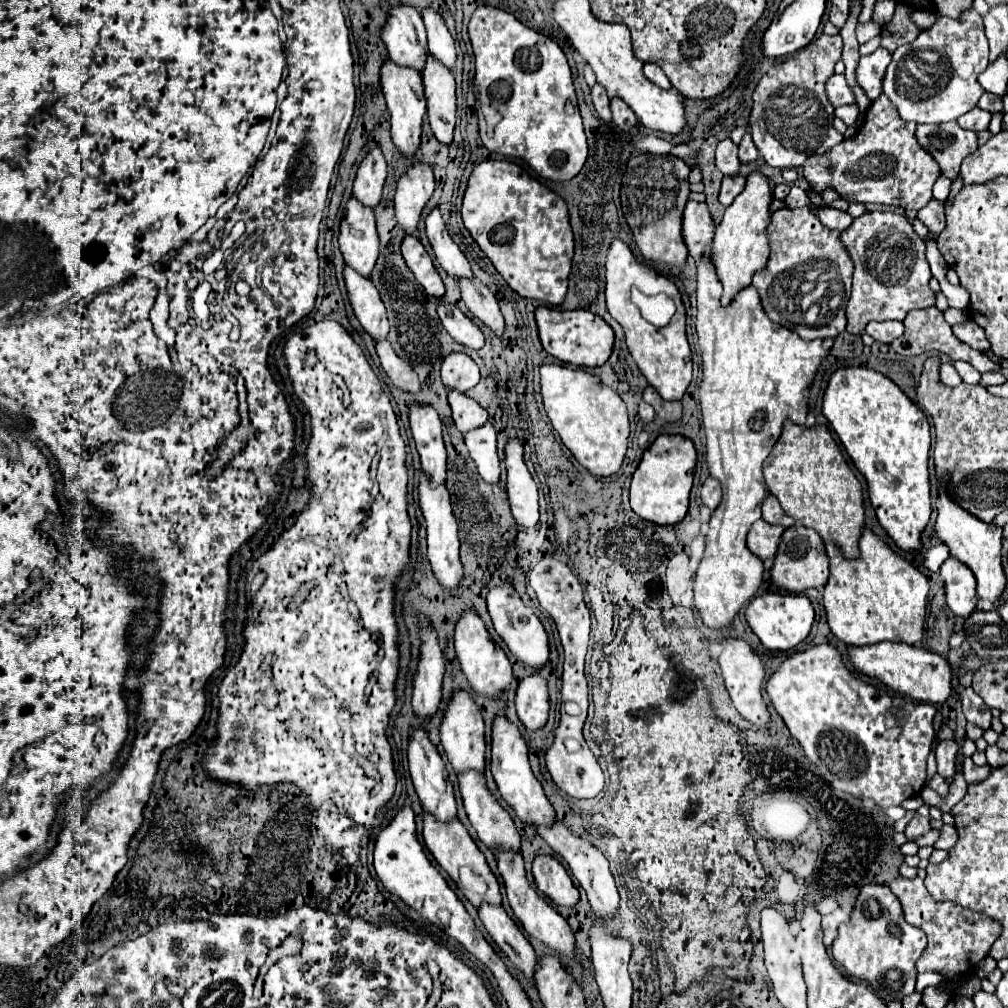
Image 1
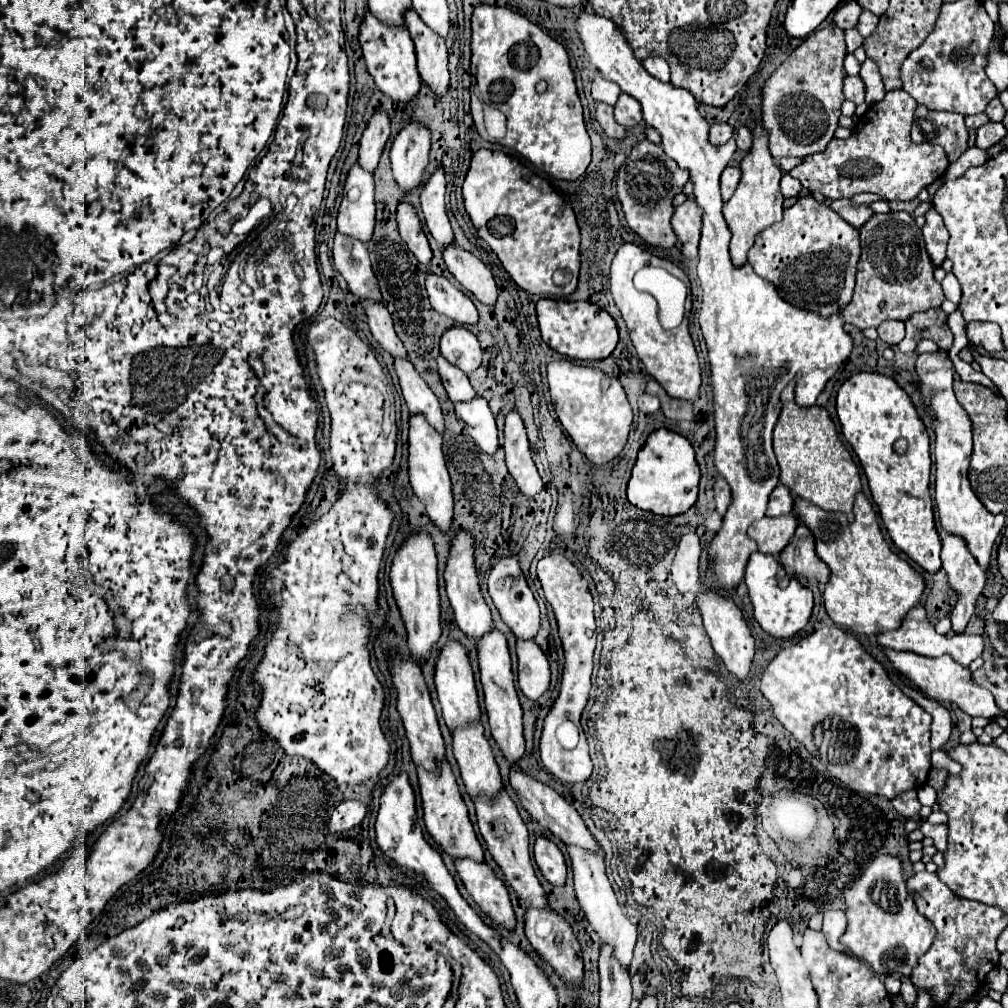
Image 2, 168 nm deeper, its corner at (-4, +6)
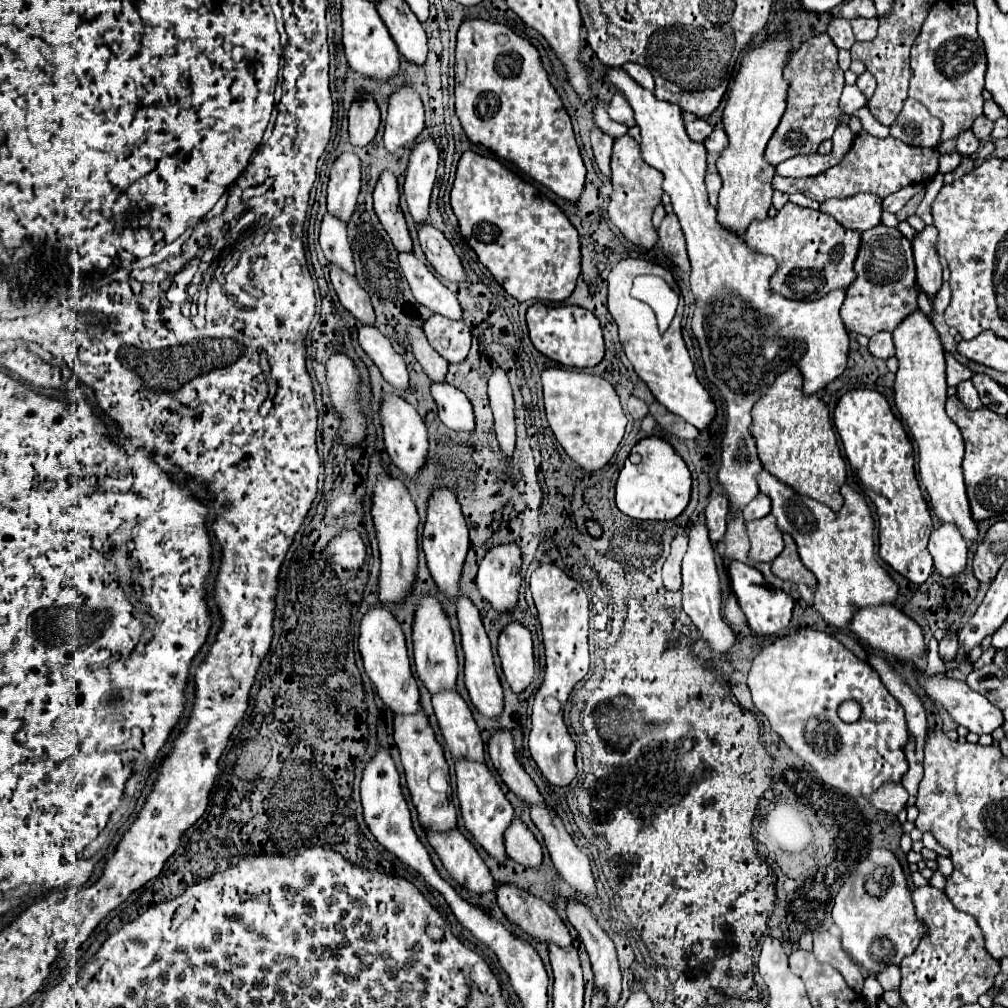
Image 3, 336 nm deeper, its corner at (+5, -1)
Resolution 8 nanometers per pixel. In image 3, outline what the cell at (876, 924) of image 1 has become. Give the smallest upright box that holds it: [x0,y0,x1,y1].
[833,849,927,975]

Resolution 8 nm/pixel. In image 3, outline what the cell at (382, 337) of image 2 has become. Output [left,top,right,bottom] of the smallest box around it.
[331,267,375,325]

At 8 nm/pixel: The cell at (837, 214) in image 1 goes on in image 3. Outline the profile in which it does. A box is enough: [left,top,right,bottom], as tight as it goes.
[819,193,881,231]

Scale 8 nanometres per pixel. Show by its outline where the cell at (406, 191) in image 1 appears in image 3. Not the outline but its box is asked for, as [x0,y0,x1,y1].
[383,87,423,155]

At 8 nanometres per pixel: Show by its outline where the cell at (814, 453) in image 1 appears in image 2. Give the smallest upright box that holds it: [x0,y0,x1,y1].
[774,380,862,520]

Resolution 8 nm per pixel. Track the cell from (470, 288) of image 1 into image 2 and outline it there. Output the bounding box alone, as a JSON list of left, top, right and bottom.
[444,244,496,306]

